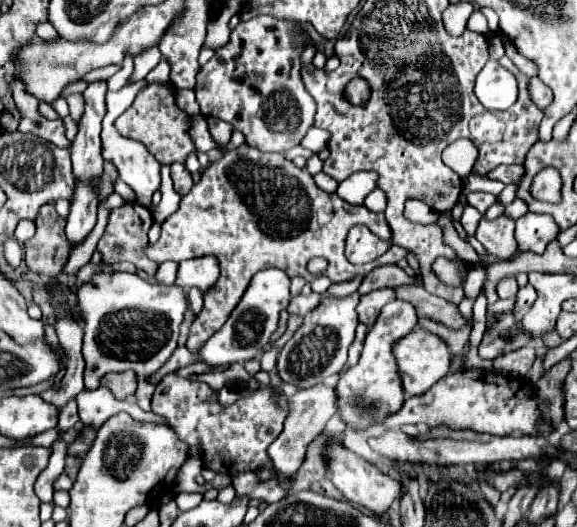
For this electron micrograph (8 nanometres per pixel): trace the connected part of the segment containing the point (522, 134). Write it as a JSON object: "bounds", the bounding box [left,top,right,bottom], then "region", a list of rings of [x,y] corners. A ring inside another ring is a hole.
{"bounds":[473,58,543,176],"region":[[[501,58],[499,64],[503,68],[507,68],[511,74],[515,74],[515,78],[519,82],[519,98],[517,98],[517,102],[511,108],[507,108],[505,112],[499,112],[501,120],[505,120],[505,124],[507,124],[507,130],[503,132],[501,142],[495,142],[495,144],[477,144],[479,158],[477,158],[477,164],[475,164],[473,172],[479,174],[479,176],[487,176],[489,170],[493,170],[495,166],[501,166],[501,164],[511,164],[511,162],[513,164],[523,164],[525,154],[537,142],[537,128],[539,128],[539,122],[543,118],[543,110],[539,110],[533,104],[533,100],[531,100],[531,94],[529,94],[529,88],[527,88],[529,86],[529,78],[509,58]]]}

